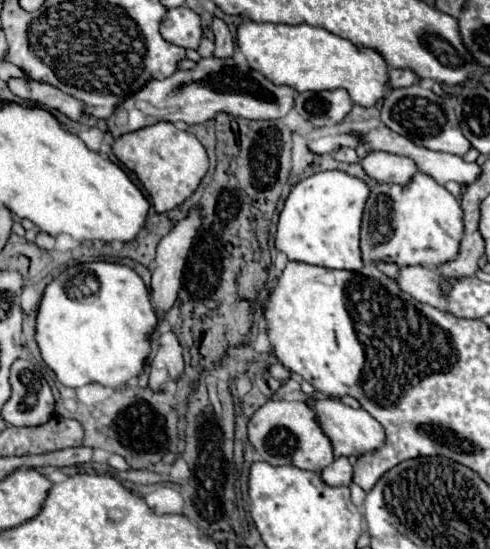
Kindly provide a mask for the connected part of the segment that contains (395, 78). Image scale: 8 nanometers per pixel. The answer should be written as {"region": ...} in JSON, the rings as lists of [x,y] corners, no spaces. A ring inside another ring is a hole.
{"region":[[[389,70],[389,80],[387,80],[389,90],[407,88],[407,86],[411,86],[415,82],[419,82],[419,78],[413,72],[407,72],[407,70]]]}

